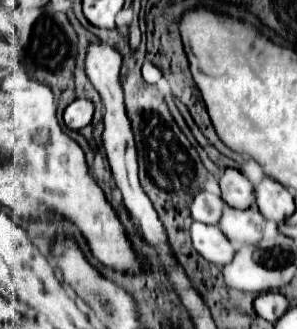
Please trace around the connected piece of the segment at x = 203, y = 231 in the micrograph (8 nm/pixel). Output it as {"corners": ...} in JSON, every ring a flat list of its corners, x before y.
{"corners":[[193,221,191,241,195,251,215,265,225,265,233,259,235,251,217,225,203,225,199,221]]}

